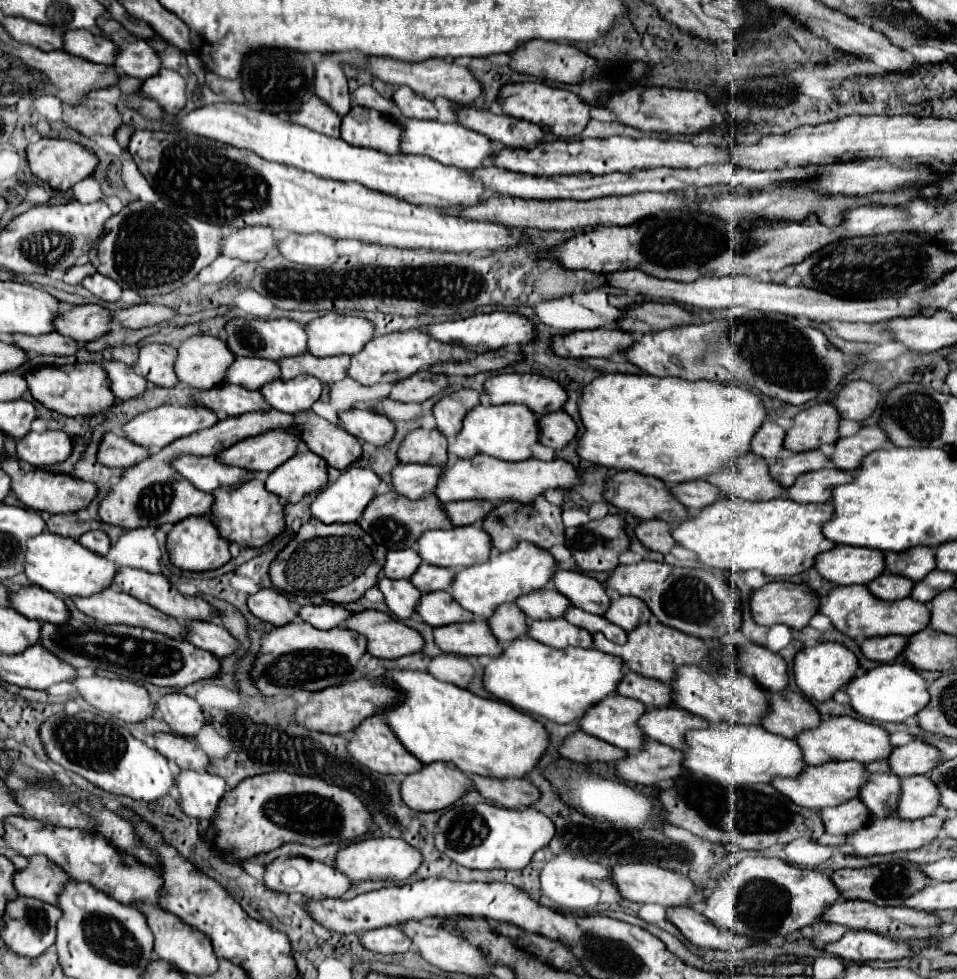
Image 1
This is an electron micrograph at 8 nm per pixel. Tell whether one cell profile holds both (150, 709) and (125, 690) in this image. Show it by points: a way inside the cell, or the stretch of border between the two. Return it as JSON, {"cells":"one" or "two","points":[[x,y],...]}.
{"cells":"one","points":[[136,704]]}

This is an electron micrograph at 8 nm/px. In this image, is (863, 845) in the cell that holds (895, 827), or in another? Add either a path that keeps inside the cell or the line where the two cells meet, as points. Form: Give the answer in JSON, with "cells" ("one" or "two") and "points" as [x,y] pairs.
{"cells":"one","points":[[881,839]]}

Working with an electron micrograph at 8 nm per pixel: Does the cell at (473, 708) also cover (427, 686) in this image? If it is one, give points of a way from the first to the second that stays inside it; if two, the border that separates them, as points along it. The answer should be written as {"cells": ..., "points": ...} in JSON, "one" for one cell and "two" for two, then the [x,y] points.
{"cells":"one","points":[[469,718],[443,711]]}

